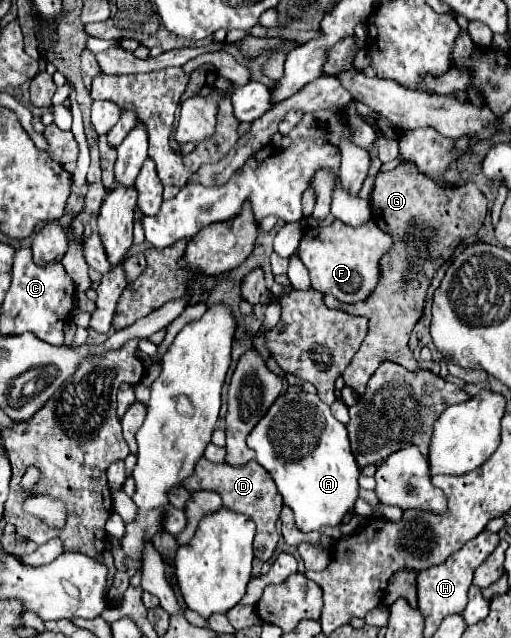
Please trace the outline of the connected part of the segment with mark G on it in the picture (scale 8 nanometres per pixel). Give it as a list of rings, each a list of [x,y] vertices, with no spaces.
[[[402,162],[394,170],[378,172],[372,190],[372,216],[374,222],[394,238],[390,254],[382,258],[382,282],[370,298],[356,304],[342,304],[334,296],[324,296],[328,308],[368,318],[368,336],[342,374],[348,386],[364,394],[366,382],[382,360],[398,362],[408,370],[418,368],[418,362],[408,348],[408,338],[422,314],[422,302],[426,296],[424,288],[436,268],[452,256],[454,248],[480,230],[486,214],[486,198],[476,184],[466,182],[458,188],[440,188],[430,176],[418,172],[412,162]]]

